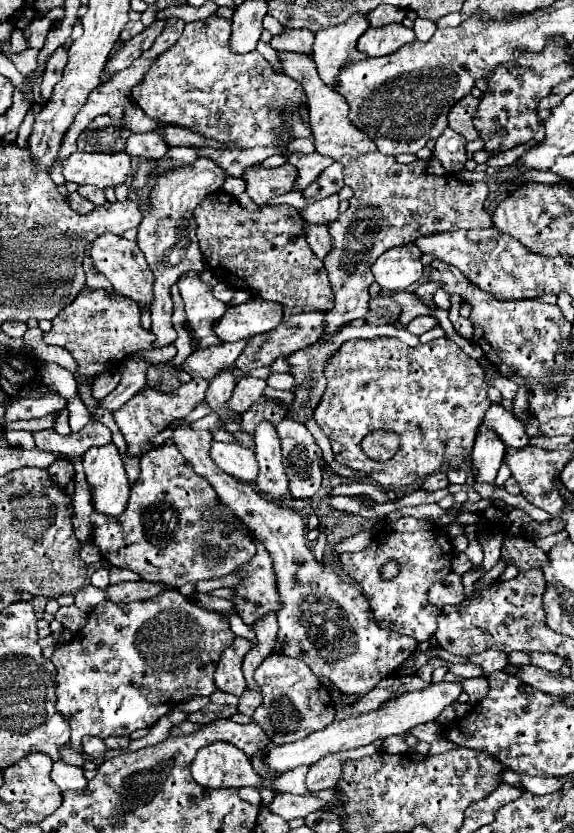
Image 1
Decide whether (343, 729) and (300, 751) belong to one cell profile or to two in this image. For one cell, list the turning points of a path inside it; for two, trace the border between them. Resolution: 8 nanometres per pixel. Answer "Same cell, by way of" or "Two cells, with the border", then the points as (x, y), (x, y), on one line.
Same cell, by way of (321, 740)

